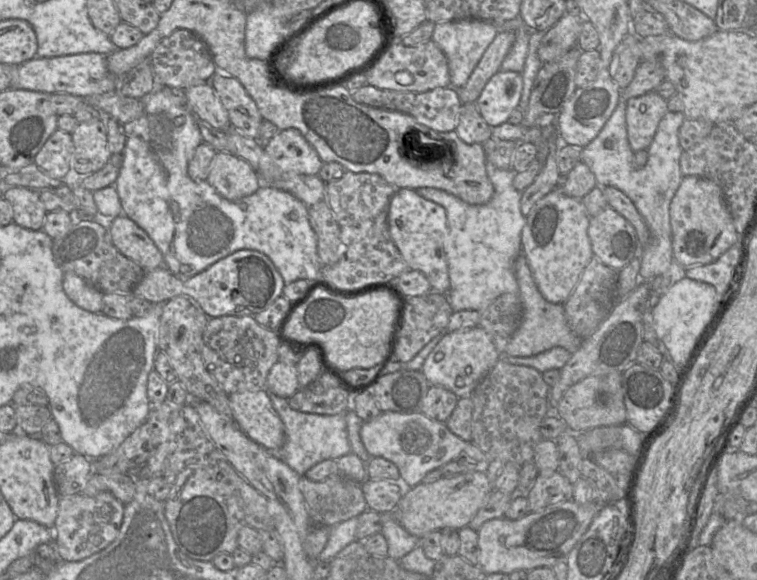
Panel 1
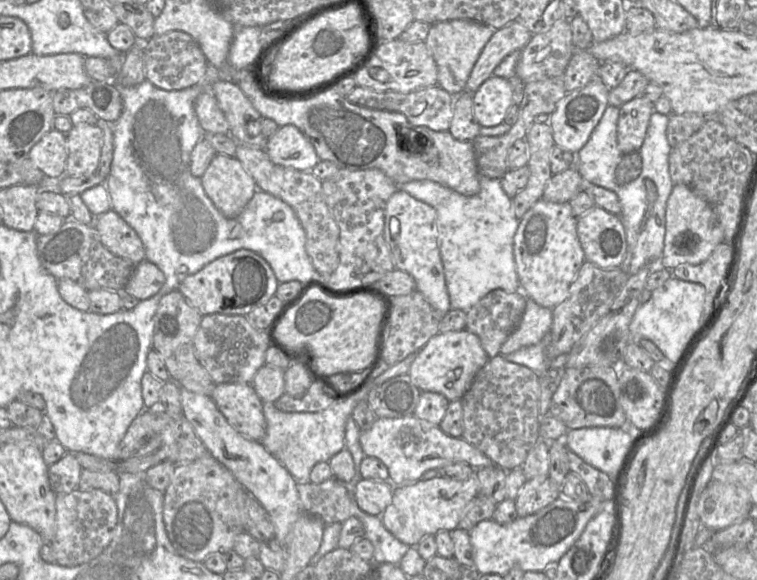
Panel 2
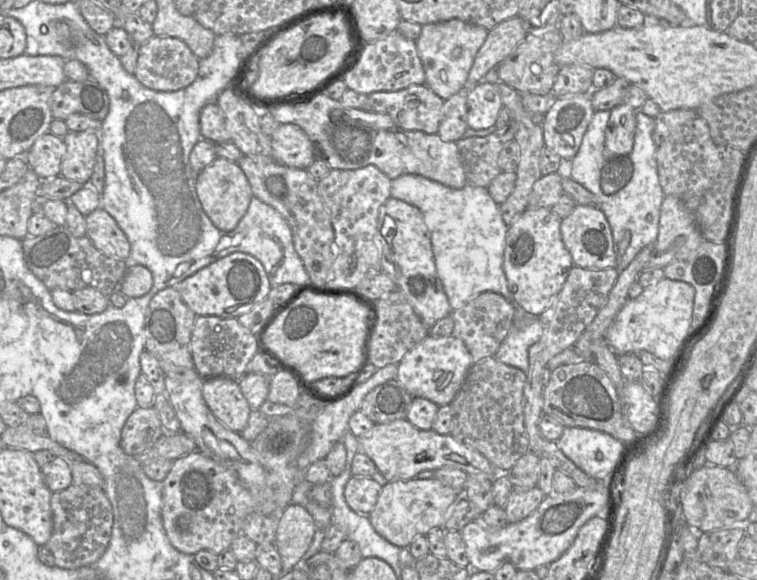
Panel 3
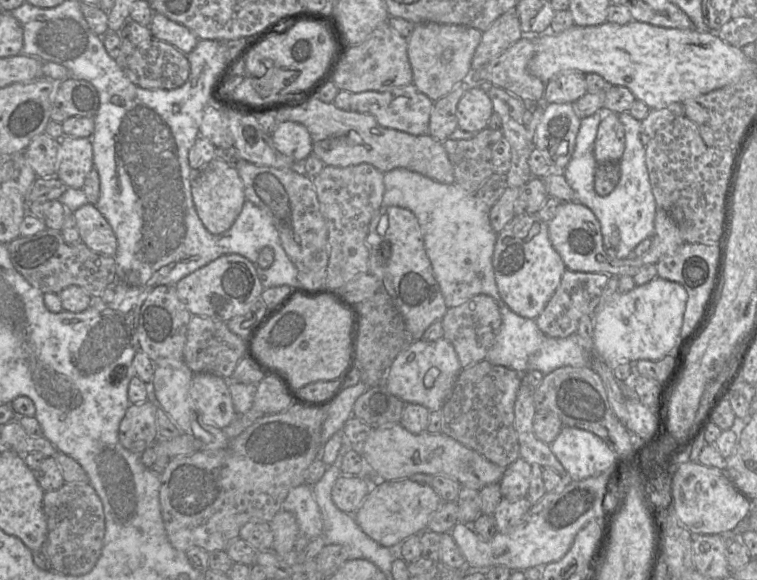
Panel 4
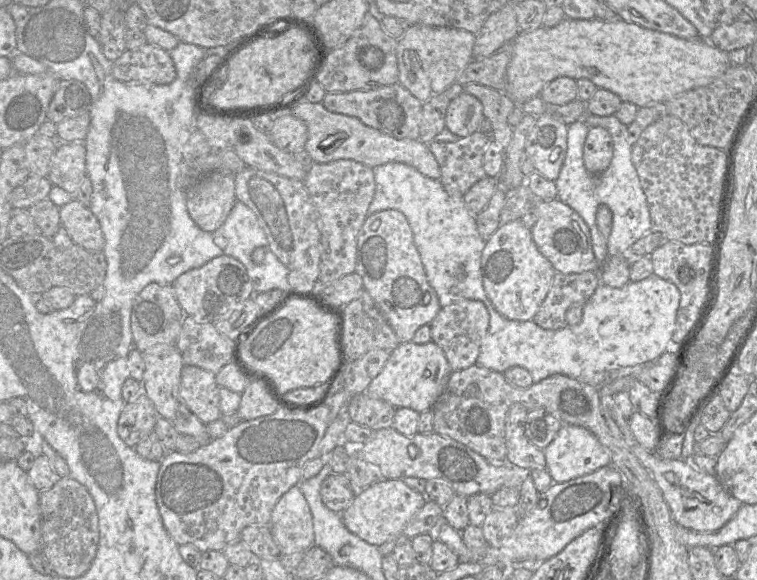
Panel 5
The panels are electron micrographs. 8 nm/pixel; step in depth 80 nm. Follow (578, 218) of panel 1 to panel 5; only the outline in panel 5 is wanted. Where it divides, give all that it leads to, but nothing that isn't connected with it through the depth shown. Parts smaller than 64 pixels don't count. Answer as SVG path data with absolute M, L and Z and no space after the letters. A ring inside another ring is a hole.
M520 220L501 225L486 241L481 257L484 290L493 307L509 320L533 320L551 287L556 270L538 250L531 229Z

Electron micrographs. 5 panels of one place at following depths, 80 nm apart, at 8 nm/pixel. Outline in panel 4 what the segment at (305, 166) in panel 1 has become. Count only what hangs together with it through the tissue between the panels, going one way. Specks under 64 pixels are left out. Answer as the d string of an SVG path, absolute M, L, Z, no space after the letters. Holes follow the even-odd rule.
M278 122L270 138L275 148L296 164L312 153L312 141L306 127L298 122Z

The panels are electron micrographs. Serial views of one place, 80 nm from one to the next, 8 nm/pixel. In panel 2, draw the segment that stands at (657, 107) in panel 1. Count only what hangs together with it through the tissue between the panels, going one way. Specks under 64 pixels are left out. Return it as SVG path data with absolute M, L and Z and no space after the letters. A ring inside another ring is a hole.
M638 96L619 107L617 146L624 155L638 152L645 139L654 103Z

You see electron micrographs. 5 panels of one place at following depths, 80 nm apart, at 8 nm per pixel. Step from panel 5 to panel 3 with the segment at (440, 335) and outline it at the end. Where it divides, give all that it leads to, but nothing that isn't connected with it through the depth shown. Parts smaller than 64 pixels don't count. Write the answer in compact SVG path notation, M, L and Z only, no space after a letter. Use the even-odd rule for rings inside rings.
M483 292L464 307L453 310L450 315L454 320L452 335L464 342L471 354L473 363L476 363L484 358L495 355L515 323L516 306L500 294Z

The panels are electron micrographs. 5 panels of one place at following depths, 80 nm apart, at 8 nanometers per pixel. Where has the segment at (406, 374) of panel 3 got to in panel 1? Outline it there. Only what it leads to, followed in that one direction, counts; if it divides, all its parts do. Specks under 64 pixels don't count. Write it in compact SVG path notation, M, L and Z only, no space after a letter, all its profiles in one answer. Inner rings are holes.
M476 326L445 333L426 358L421 371L431 386L439 385L459 398L467 398L499 359L500 352L490 335L480 326Z

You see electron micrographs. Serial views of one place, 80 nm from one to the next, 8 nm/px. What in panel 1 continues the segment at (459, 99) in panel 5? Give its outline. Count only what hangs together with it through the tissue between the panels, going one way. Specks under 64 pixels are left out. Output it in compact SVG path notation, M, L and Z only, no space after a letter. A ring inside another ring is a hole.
M500 70L494 74L476 101L485 122L491 127L507 123L519 104L522 89L521 73Z

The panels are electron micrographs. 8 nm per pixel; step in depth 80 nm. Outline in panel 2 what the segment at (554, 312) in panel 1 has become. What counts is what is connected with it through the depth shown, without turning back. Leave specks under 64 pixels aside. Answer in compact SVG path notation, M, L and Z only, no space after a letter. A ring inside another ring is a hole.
M526 298L526 306L517 328L505 340L500 354L513 353L521 348L538 344L550 332L552 309L538 305Z

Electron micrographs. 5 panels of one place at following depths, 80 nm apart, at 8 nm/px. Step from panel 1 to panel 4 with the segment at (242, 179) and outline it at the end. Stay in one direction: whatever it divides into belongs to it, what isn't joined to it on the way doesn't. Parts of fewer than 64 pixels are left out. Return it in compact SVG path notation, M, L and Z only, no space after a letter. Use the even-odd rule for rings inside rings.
M217 158L200 171L194 172L191 192L198 217L207 231L212 234L220 234L228 230L246 201L244 185L238 170Z

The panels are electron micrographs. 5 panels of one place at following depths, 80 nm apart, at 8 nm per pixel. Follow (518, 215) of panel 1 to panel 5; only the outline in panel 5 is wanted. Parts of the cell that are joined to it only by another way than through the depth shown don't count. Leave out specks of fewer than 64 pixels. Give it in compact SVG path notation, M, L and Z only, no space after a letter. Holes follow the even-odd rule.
M402 162L376 166L373 173L376 191L368 216L388 209L398 210L406 216L428 282L435 290L441 307L465 299L493 306L484 290L481 274L481 257L486 240L480 236L476 216L469 212L463 198L451 197L439 180L428 178Z

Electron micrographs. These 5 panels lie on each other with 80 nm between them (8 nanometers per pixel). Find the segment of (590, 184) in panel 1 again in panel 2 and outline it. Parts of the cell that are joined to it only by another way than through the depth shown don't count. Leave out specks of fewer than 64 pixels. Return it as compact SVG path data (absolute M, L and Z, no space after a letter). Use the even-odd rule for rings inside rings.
M568 168L561 173L553 174L545 186L541 199L555 203L568 202L582 191L583 181L577 168Z

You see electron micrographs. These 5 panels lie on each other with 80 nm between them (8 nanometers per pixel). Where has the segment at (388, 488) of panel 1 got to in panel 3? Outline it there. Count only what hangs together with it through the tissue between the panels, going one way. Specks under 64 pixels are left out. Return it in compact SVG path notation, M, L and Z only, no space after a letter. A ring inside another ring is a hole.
M353 475L344 488L345 501L356 513L369 515L375 508L381 489L382 485L371 476Z

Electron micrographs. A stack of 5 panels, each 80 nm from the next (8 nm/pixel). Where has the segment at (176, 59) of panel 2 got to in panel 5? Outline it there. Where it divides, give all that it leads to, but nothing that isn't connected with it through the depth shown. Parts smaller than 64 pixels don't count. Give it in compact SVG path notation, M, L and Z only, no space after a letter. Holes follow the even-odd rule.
M147 42L123 51L112 62L114 78L126 83L165 85L176 78L176 68L169 52Z

